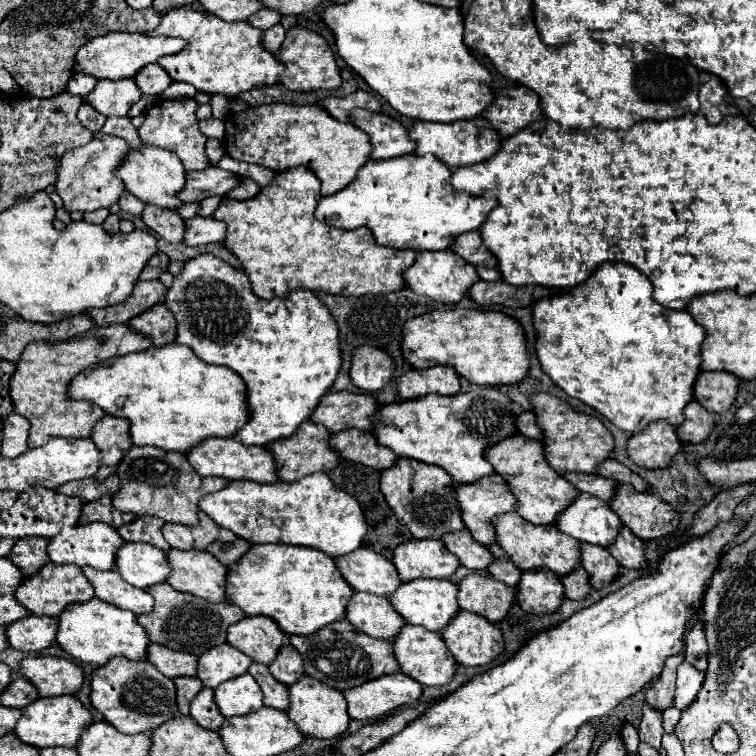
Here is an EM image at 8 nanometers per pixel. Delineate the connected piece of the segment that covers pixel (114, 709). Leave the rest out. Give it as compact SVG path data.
M124 657L108 659L92 671L90 679L92 707L120 733L148 733L178 713L176 689L172 679L164 677L148 661L130 661Z

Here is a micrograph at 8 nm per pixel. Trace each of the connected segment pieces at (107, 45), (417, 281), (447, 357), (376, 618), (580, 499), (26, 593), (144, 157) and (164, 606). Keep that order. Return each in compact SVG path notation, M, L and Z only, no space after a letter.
M106 33L90 39L86 45L78 49L74 71L92 75L94 79L126 79L126 77L134 77L144 65L158 63L160 57L172 55L182 49L184 49L182 39L152 37L144 33Z
M444 249L444 251L418 251L418 257L414 261L414 265L410 265L406 271L404 271L404 283L418 295L426 295L434 301L440 301L440 303L458 303L468 287L472 287L472 283L476 283L480 277L476 273L476 269L460 259L460 255L452 253L450 249Z
M436 309L426 315L412 317L404 323L400 349L414 369L442 363L454 367L460 377L478 385L496 387L518 383L526 377L530 367L524 329L516 319L500 311Z
M354 593L346 607L346 619L362 633L388 641L404 627L404 619L396 615L388 597L372 593Z
M580 493L574 503L562 509L556 515L554 525L558 531L572 535L578 541L600 547L608 547L622 527L618 515L608 507L608 503L588 493Z
M46 563L36 575L26 577L18 589L16 589L16 599L36 615L48 615L48 617L58 617L70 603L76 601L90 601L94 597L92 585L84 577L82 569L78 565L56 565L56 563Z
M142 143L140 149L128 149L128 157L124 157L124 163L116 167L116 177L124 181L124 187L136 195L144 203L160 205L164 209L178 209L182 203L176 199L176 193L184 187L184 167L182 161L176 157L176 153L156 147L156 145L146 145Z
M156 583L146 591L154 597L154 609L146 615L138 615L136 621L144 627L150 641L170 647L174 651L192 653L196 657L216 645L222 645L226 641L226 629L246 617L244 611L240 611L240 607L236 605L212 603L190 593L180 593L168 587L168 583Z

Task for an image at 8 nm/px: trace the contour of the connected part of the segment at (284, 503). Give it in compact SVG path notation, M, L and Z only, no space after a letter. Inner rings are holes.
M312 473L296 481L256 483L256 481L230 481L224 489L200 499L200 509L224 529L230 529L248 543L284 543L320 549L330 557L346 555L360 547L366 535L366 521L360 503L336 487L326 473ZM262 513L268 517L280 515L284 527L264 527L264 531L248 531L244 527L244 515Z

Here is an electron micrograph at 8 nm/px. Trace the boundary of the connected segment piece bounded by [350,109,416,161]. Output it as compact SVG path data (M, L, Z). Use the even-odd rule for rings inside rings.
M356 109L350 113L350 123L354 123L358 129L362 129L368 135L372 145L370 159L374 161L408 155L416 147L408 137L408 131L398 121L382 113Z

